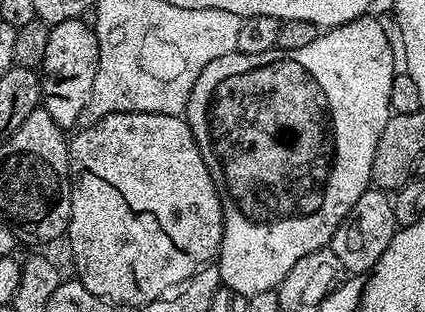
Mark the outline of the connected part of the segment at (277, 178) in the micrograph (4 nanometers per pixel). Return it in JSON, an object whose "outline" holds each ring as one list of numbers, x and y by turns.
{"outline":[[363,16,343,26,336,26,319,33,312,44,299,50,279,50,277,48,259,54,239,54,220,56,220,60,212,60,204,72,200,72,196,84,192,84,192,92,188,96,186,122,192,128,192,136,200,148,200,156,204,156,204,164,208,164,208,172,222,198,222,243,218,249,216,265,222,277,222,286,231,294,245,294,277,290,278,286,292,272,296,260,308,256,308,252,327,249,334,238,336,228,352,212,352,204,360,200,360,196,371,185,372,156,376,156,376,144,380,144,380,132,388,124,391,116,390,93,394,79,392,64,392,48,388,48,388,36,384,36,384,28,380,28,377,17]]}

